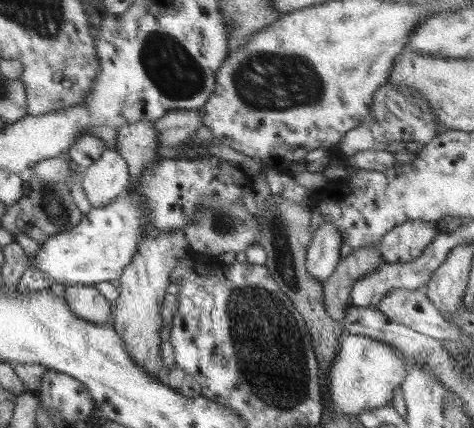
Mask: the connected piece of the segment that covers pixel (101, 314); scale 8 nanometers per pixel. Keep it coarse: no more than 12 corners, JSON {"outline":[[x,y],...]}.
{"outline":[[95,285],[67,286],[62,297],[78,318],[111,324],[113,305]]}

